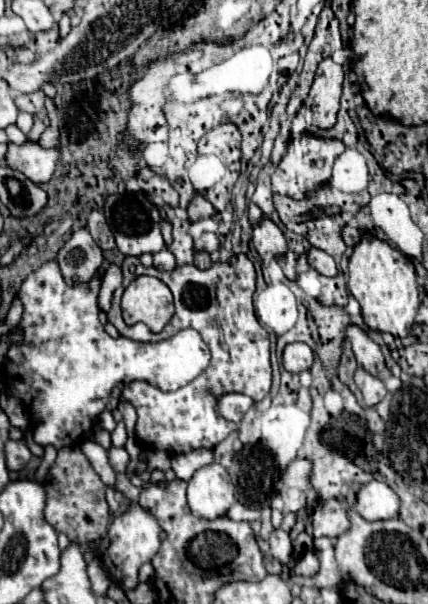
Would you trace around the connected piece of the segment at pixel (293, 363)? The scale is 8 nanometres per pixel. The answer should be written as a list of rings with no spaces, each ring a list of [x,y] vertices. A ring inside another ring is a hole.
[[[296,342],[296,344],[288,344],[284,348],[284,356],[282,356],[282,364],[288,372],[300,374],[304,370],[310,370],[314,364],[314,352],[308,344]]]

